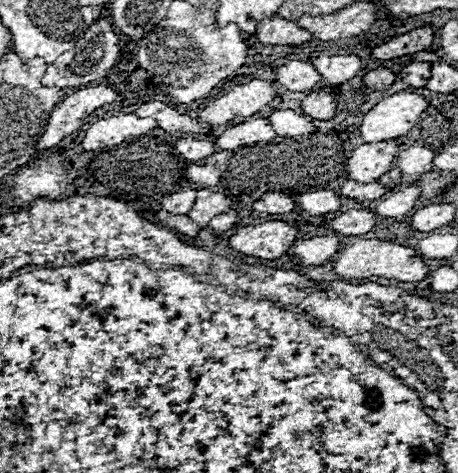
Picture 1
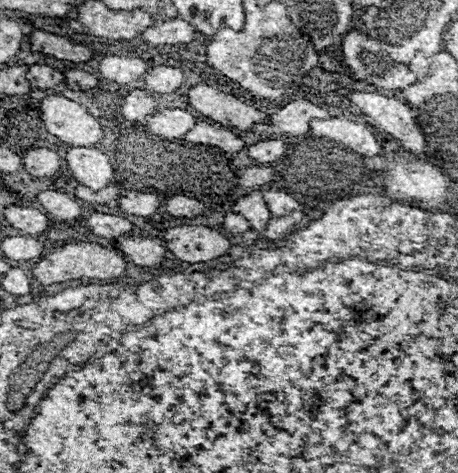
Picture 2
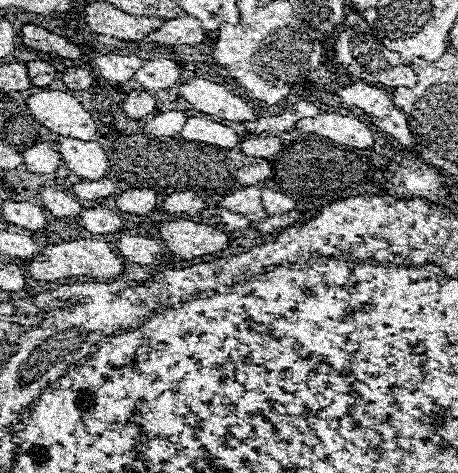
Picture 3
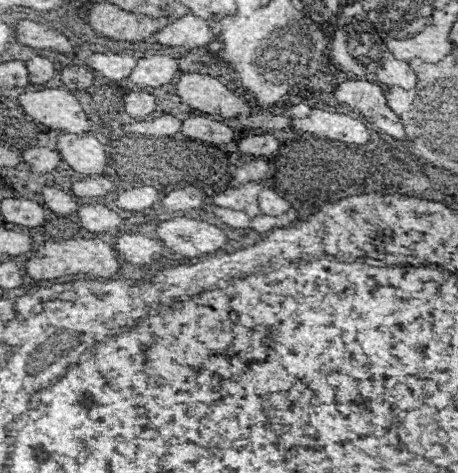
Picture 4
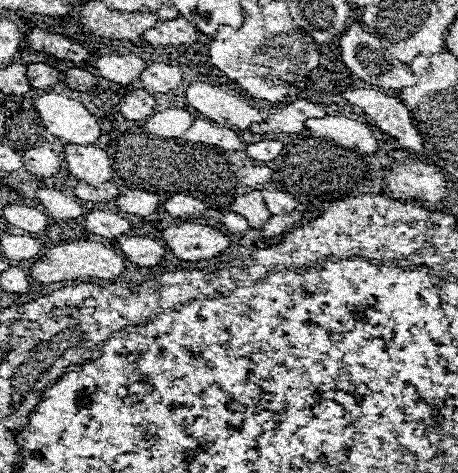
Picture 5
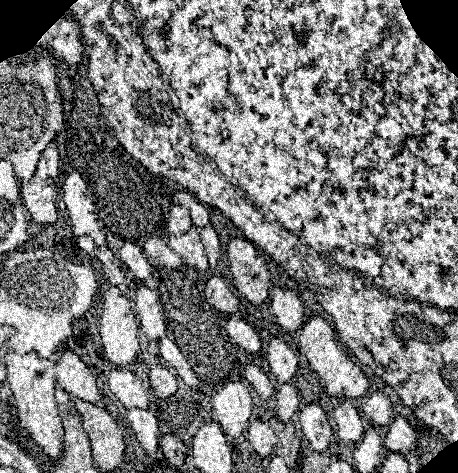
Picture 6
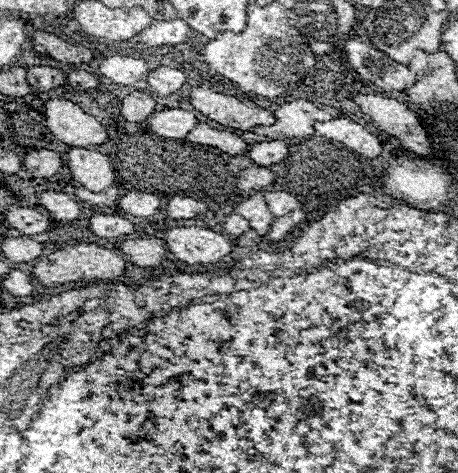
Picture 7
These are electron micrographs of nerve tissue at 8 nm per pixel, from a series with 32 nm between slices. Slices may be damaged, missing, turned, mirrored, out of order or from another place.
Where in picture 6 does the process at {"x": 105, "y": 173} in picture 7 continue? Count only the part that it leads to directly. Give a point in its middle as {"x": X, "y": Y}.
{"x": 232, "y": 405}

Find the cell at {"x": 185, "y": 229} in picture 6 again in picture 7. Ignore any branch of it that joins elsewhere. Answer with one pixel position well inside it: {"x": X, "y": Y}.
{"x": 280, "y": 204}

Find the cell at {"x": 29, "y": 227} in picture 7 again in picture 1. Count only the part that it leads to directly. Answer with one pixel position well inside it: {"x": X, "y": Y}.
{"x": 430, "y": 217}

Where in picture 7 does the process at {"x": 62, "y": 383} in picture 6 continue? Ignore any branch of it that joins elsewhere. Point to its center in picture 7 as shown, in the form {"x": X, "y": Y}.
{"x": 172, "y": 33}

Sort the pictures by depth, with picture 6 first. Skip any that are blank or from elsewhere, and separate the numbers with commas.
6, 4, 3, 1, 5, 2, 7

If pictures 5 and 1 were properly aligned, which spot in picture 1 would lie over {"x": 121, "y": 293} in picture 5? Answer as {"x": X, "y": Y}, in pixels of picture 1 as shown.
{"x": 336, "y": 293}

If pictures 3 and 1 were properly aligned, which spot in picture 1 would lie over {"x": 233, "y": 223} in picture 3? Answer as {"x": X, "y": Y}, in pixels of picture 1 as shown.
{"x": 224, "y": 223}

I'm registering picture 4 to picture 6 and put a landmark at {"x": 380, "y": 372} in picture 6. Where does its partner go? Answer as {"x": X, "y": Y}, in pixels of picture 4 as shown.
{"x": 35, "y": 294}

